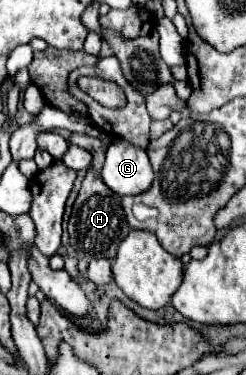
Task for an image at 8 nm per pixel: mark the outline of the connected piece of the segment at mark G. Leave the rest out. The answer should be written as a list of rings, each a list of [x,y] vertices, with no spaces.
[[[115,137],[107,149],[107,159],[101,175],[105,185],[109,185],[111,191],[119,195],[143,193],[153,183],[153,167],[147,151],[123,137]]]

